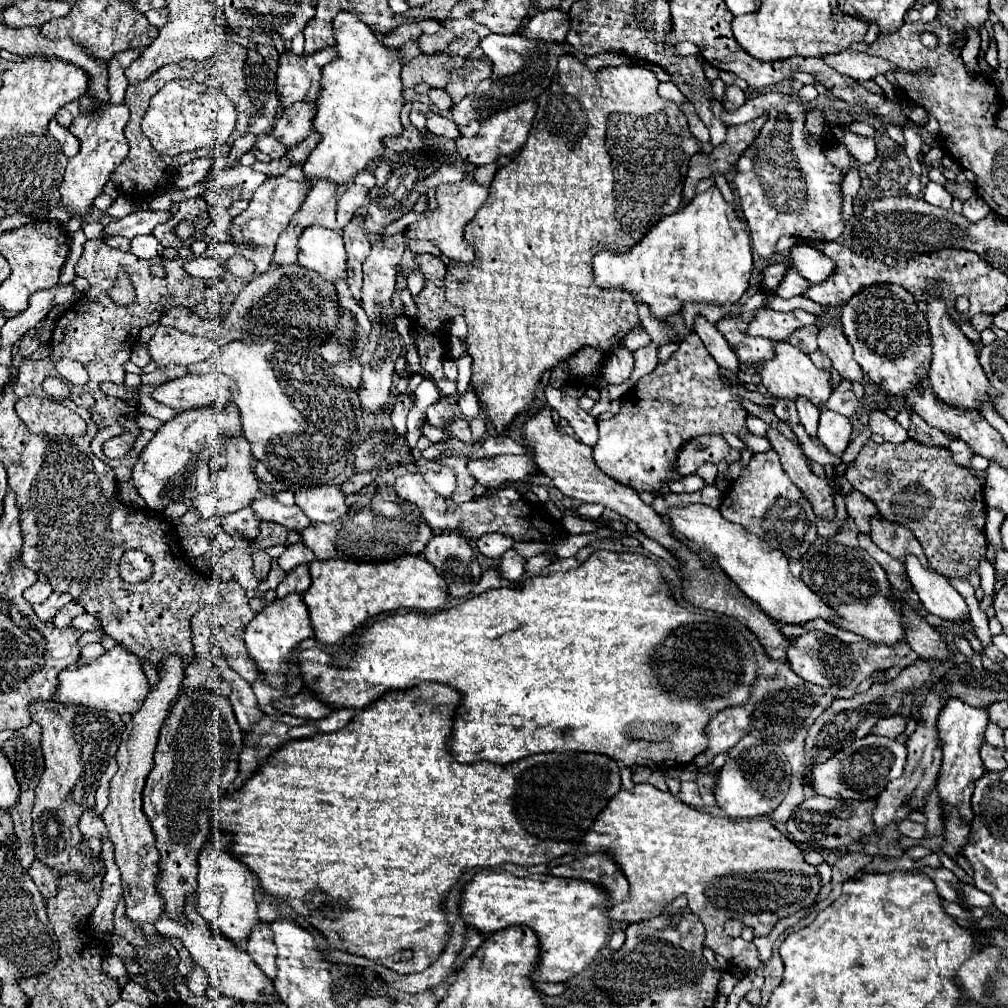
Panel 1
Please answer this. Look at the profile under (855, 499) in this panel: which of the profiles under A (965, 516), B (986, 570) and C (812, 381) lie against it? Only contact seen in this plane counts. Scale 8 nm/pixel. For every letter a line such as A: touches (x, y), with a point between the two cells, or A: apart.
A: touches (867, 499)
B: apart
C: apart

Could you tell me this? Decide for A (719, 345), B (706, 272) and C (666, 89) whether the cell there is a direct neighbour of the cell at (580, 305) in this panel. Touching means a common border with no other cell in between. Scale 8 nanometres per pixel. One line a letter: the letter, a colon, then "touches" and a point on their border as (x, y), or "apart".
A: apart
B: touches (607, 288)
C: touches (663, 97)

